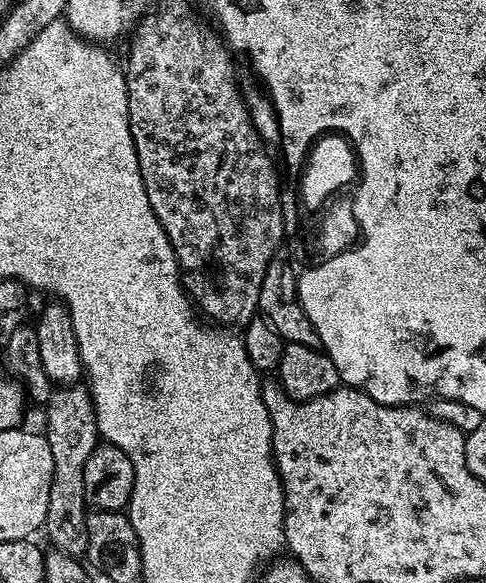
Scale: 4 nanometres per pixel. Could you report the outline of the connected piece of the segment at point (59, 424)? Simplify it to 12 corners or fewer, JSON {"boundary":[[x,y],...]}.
{"boundary":[[89,386],[44,404],[52,485],[44,532],[75,557],[88,545],[84,465],[100,442]]}

